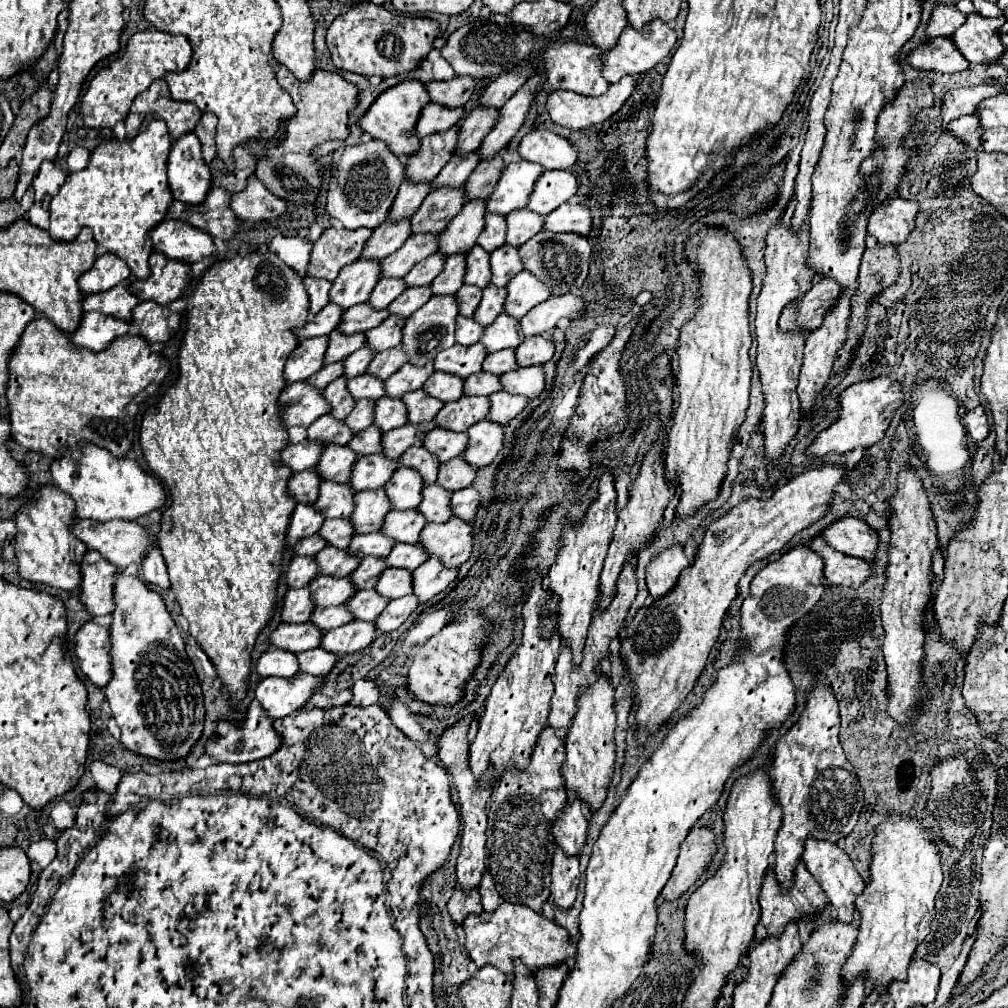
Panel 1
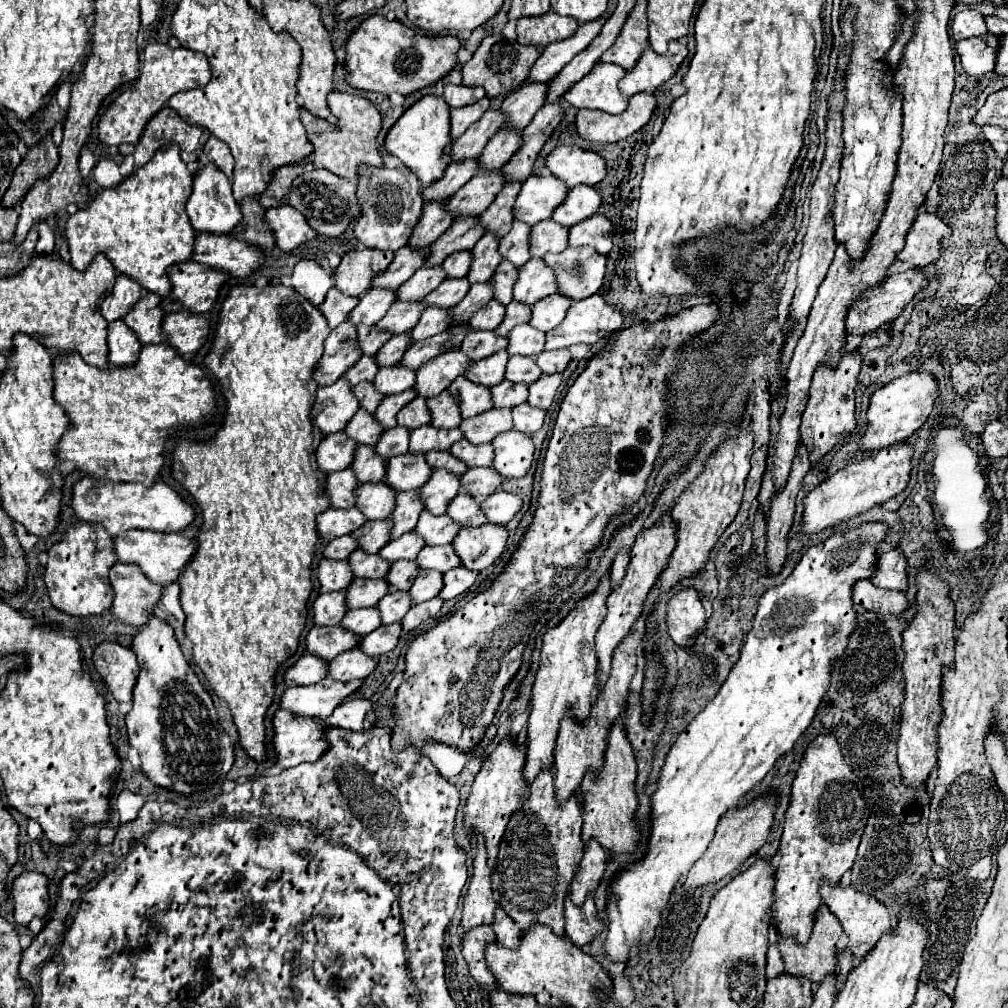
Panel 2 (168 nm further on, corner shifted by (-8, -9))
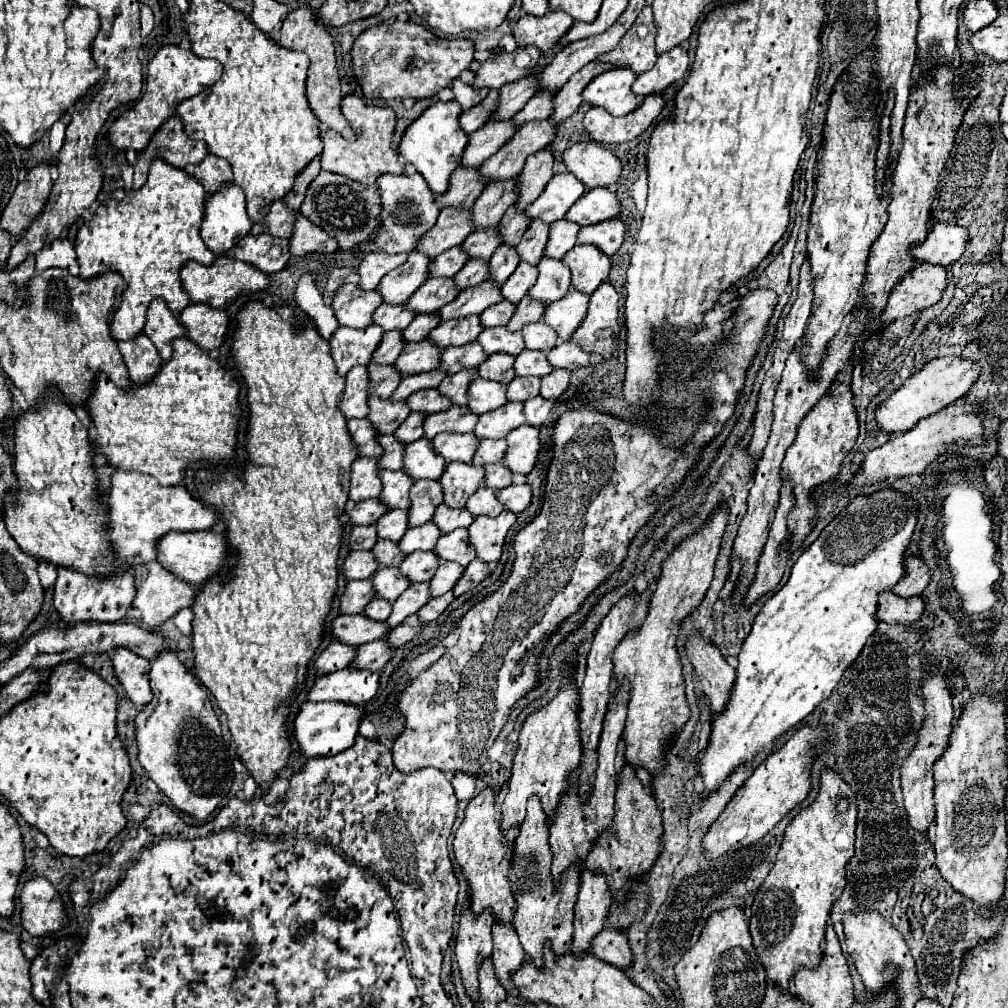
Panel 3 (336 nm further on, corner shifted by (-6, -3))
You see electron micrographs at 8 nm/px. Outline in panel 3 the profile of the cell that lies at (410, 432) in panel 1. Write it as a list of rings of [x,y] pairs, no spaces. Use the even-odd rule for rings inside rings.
[[[453,404],[445,412],[429,414],[425,420],[425,438],[433,440],[439,432],[473,432],[479,416],[473,414],[467,406]]]

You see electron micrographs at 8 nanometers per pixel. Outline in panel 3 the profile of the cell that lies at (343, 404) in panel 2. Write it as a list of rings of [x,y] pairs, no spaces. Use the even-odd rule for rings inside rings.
[[[355,366],[345,376],[345,394],[341,398],[341,412],[347,418],[367,418],[369,414],[369,368],[367,366]]]

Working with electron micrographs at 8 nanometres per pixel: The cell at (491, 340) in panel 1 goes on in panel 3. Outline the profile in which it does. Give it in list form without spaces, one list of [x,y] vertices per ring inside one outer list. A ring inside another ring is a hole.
[[[545,322],[527,324],[527,328],[523,328],[521,332],[523,332],[525,344],[529,350],[549,352],[551,348],[557,346],[557,332],[551,326],[547,326]]]

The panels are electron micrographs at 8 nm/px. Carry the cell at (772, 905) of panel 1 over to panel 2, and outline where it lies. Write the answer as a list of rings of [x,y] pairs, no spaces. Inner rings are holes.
[[[821,904],[817,914],[815,914],[815,922],[813,922],[813,932],[811,932],[811,938],[807,944],[799,944],[795,938],[791,936],[785,936],[785,934],[779,934],[779,940],[777,940],[777,948],[781,952],[781,958],[785,962],[785,970],[789,974],[801,974],[805,978],[809,978],[811,982],[821,982],[821,978],[825,978],[825,974],[831,974],[835,972],[837,968],[837,960],[835,960],[835,942],[837,938],[841,936],[843,928],[837,920],[837,916],[829,910],[827,904]]]

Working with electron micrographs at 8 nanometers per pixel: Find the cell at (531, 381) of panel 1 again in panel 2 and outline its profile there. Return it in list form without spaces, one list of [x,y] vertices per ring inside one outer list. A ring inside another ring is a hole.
[[[541,374],[539,380],[529,384],[527,404],[535,406],[535,408],[541,408],[541,410],[547,410],[551,406],[553,398],[555,398],[555,392],[557,392],[559,384],[561,384],[561,374],[551,374],[551,376]]]

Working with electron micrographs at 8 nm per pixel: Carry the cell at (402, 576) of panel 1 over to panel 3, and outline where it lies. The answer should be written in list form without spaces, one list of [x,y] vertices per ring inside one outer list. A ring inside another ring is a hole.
[[[441,562],[439,564],[439,572],[435,574],[435,578],[429,582],[431,584],[431,594],[433,596],[441,596],[449,590],[455,588],[455,584],[461,580],[465,572],[465,566],[455,564],[455,562]]]

